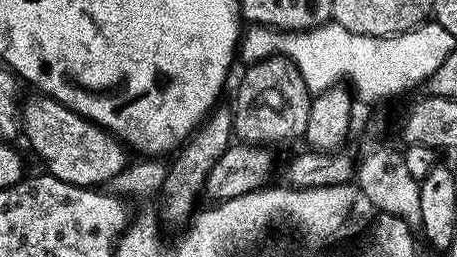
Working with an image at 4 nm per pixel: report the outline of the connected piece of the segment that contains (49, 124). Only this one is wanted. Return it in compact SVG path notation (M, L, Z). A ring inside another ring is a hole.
M31 95L21 105L21 137L31 144L31 149L43 160L48 174L65 183L86 189L103 187L114 182L116 175L129 164L128 150L115 134L94 125L77 111L65 107L52 97Z

